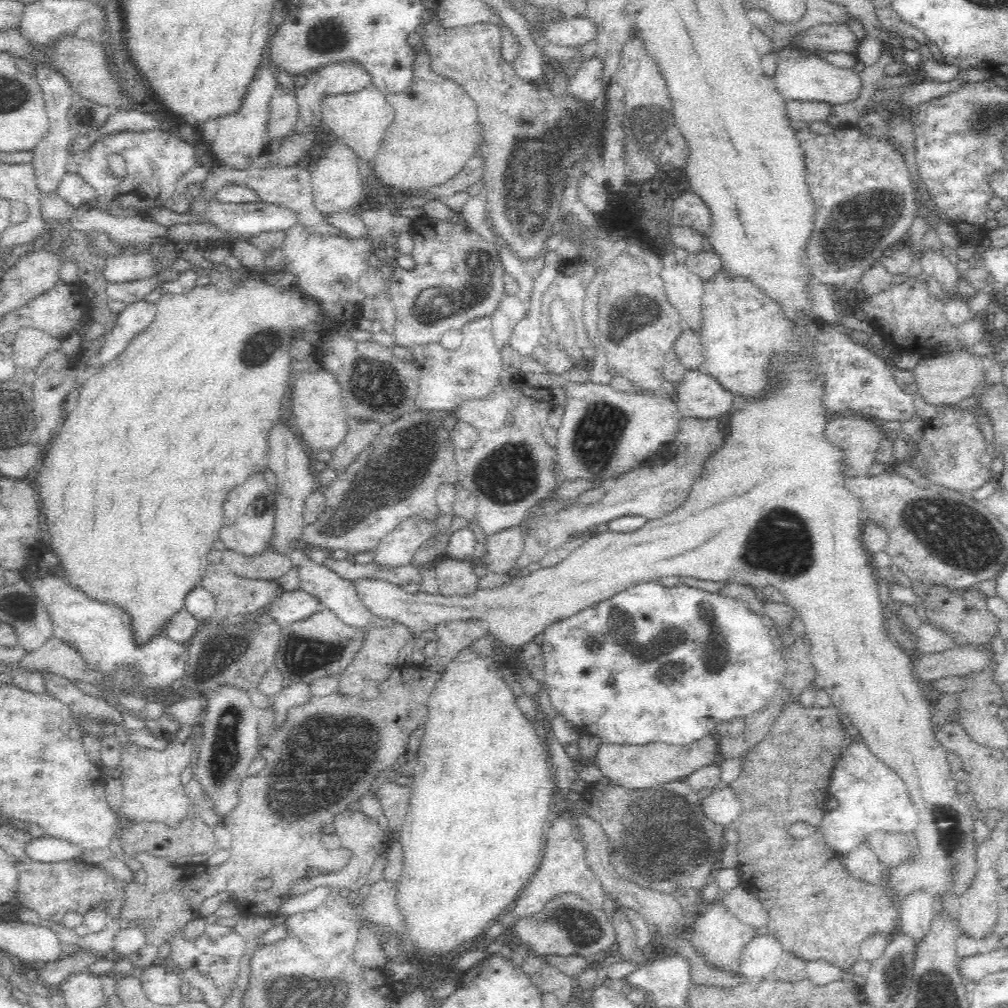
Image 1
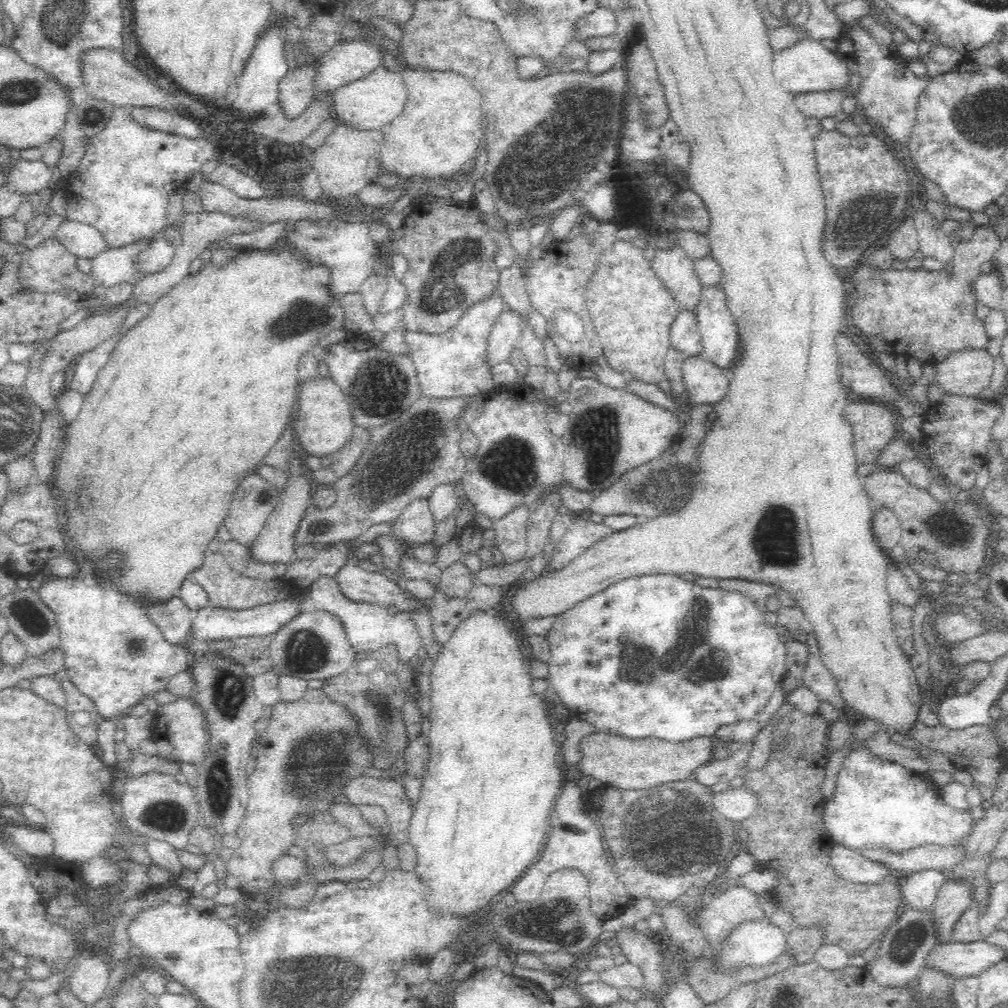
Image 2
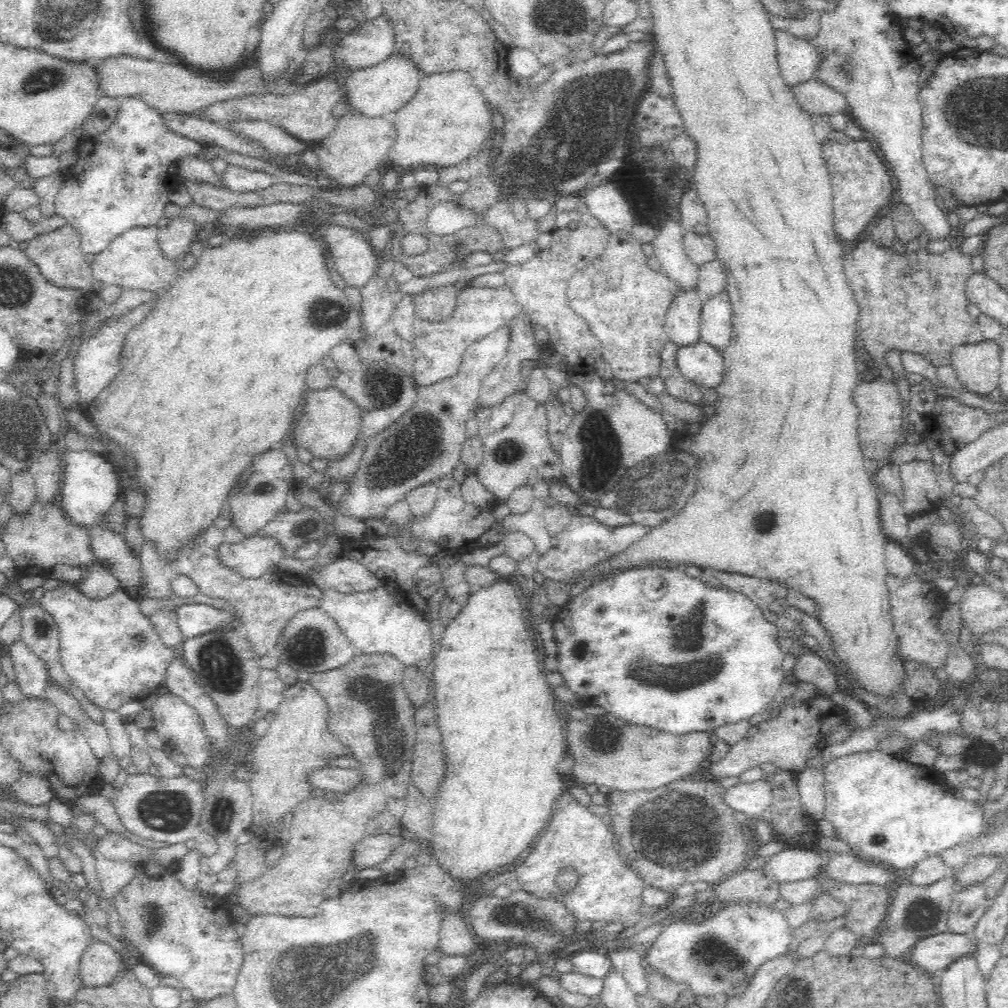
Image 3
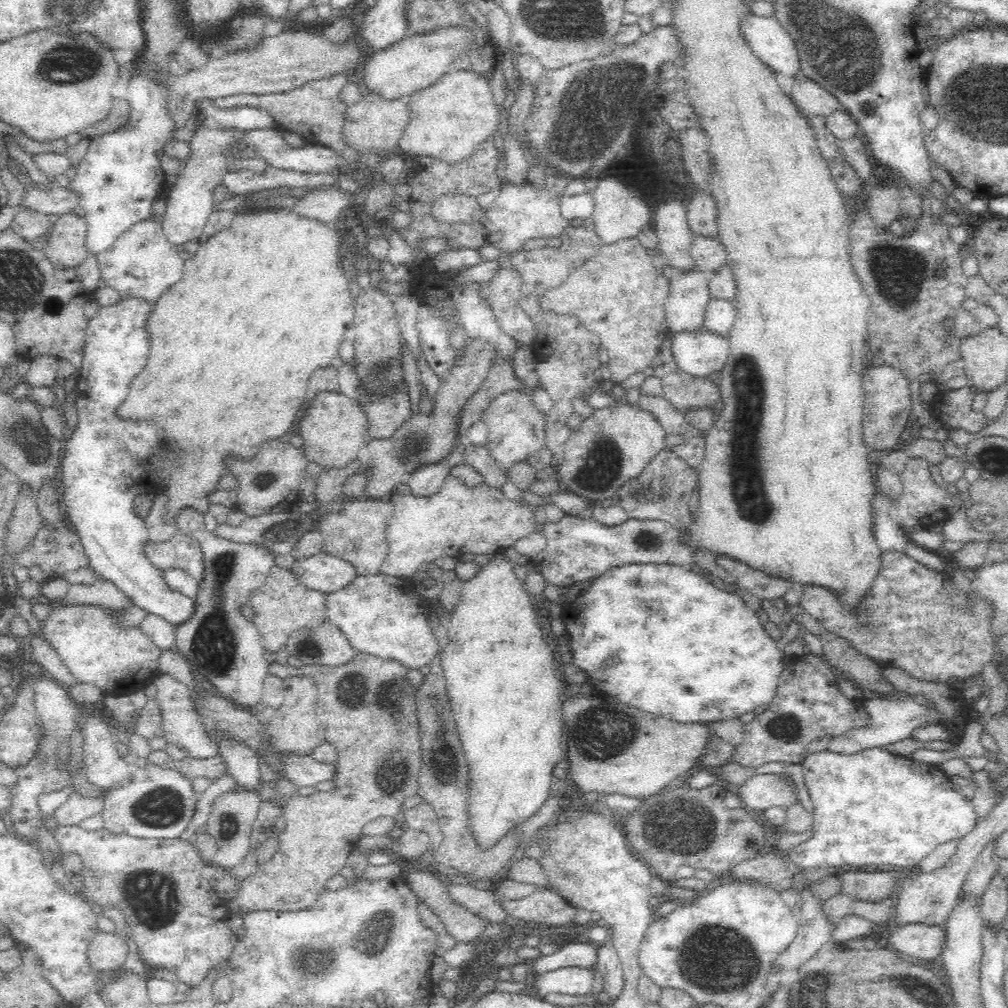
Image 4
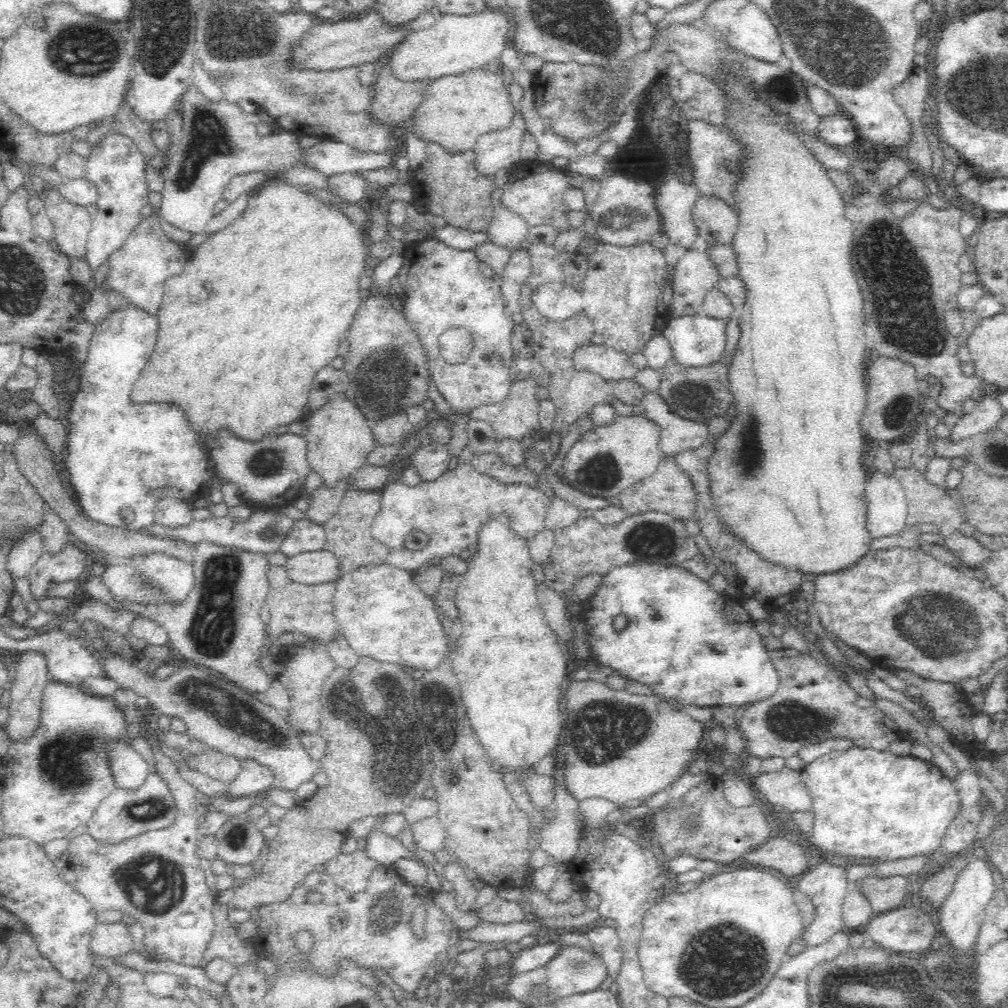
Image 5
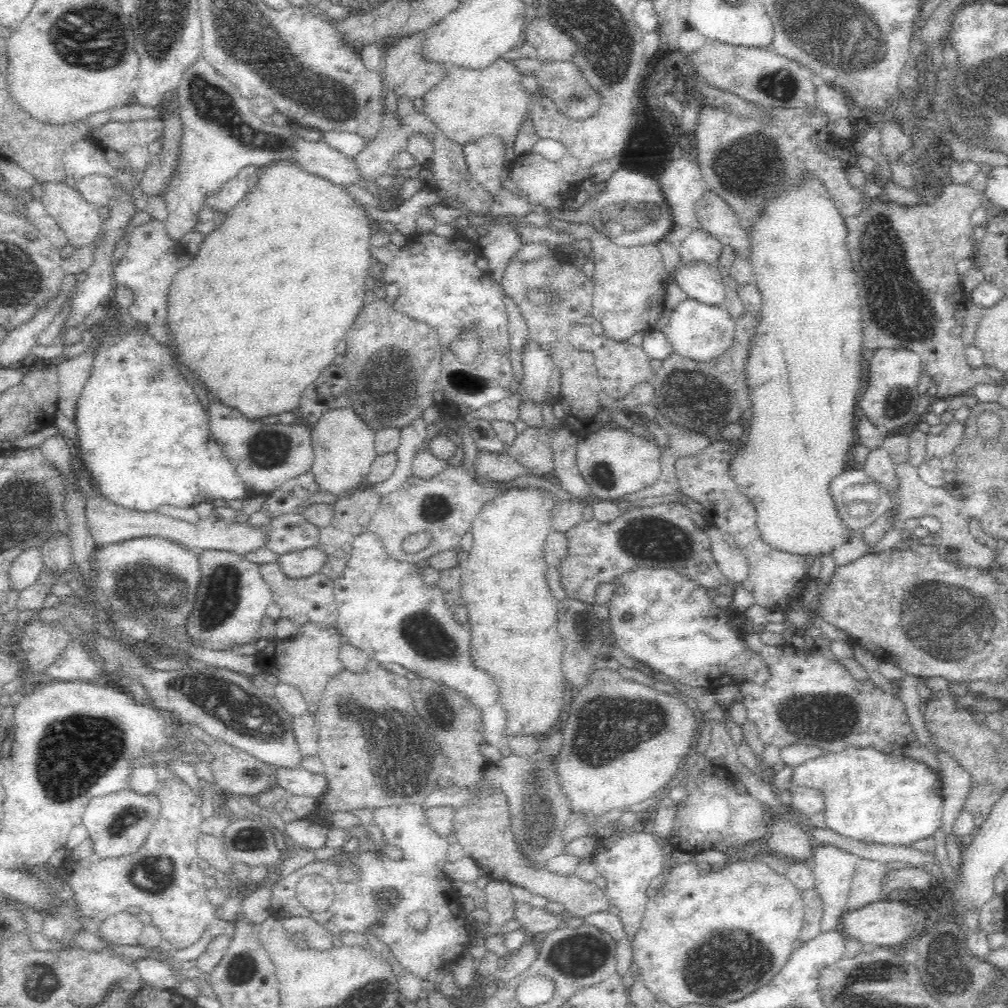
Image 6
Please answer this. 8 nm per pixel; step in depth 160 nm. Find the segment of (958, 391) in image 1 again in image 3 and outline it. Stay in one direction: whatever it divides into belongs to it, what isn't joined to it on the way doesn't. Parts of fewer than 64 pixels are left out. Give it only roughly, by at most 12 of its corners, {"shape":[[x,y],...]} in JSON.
{"shape":[[996,340],[954,347],[948,364],[961,390],[999,386]]}

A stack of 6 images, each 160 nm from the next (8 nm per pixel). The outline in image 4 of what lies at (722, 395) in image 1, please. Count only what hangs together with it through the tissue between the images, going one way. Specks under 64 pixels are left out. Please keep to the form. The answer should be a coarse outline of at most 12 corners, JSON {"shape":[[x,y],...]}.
{"shape":[[682,333],[670,347],[679,369],[708,378],[725,368],[727,339]]}

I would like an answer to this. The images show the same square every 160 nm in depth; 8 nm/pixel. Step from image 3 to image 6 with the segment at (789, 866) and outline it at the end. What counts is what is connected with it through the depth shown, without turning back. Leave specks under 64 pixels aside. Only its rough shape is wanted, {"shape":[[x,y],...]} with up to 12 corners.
{"shape":[[872,747],[794,767],[824,828],[910,846],[942,824],[936,769]]}

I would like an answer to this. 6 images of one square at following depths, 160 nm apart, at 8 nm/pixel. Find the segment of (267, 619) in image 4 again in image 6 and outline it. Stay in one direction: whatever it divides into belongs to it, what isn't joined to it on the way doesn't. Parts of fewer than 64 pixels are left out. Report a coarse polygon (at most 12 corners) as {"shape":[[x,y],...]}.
{"shape":[[261,564],[278,620],[338,633],[334,580]]}

